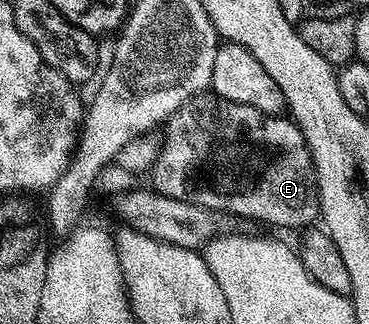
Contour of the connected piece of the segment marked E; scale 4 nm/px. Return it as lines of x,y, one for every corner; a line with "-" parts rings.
205,92
192,98
186,105
169,116
162,133
164,135
164,147
156,160
156,165
150,171
152,182
156,185
152,185
155,193
174,200
198,204
202,208
223,210
226,214
237,214
238,217
247,218
256,224
265,222
268,226
304,226
303,228
308,228
317,221
320,213
320,192
316,187
316,168
312,163
310,148
291,117
281,116
280,114
267,114
253,106
231,102
225,98
219,98
217,94

